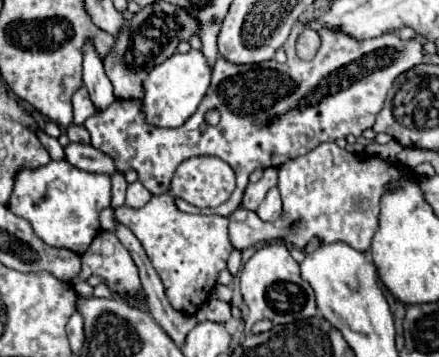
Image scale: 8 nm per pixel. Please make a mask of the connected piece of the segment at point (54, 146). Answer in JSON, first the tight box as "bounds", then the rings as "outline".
{"bounds":[39,131,65,161],"outline":[[[39,131],[39,137],[41,137],[41,143],[45,145],[45,149],[49,151],[49,155],[51,155],[53,161],[61,161],[61,159],[65,159],[65,151],[63,151],[63,147],[61,147],[61,143],[59,143],[57,139],[45,135],[43,131]]]}

